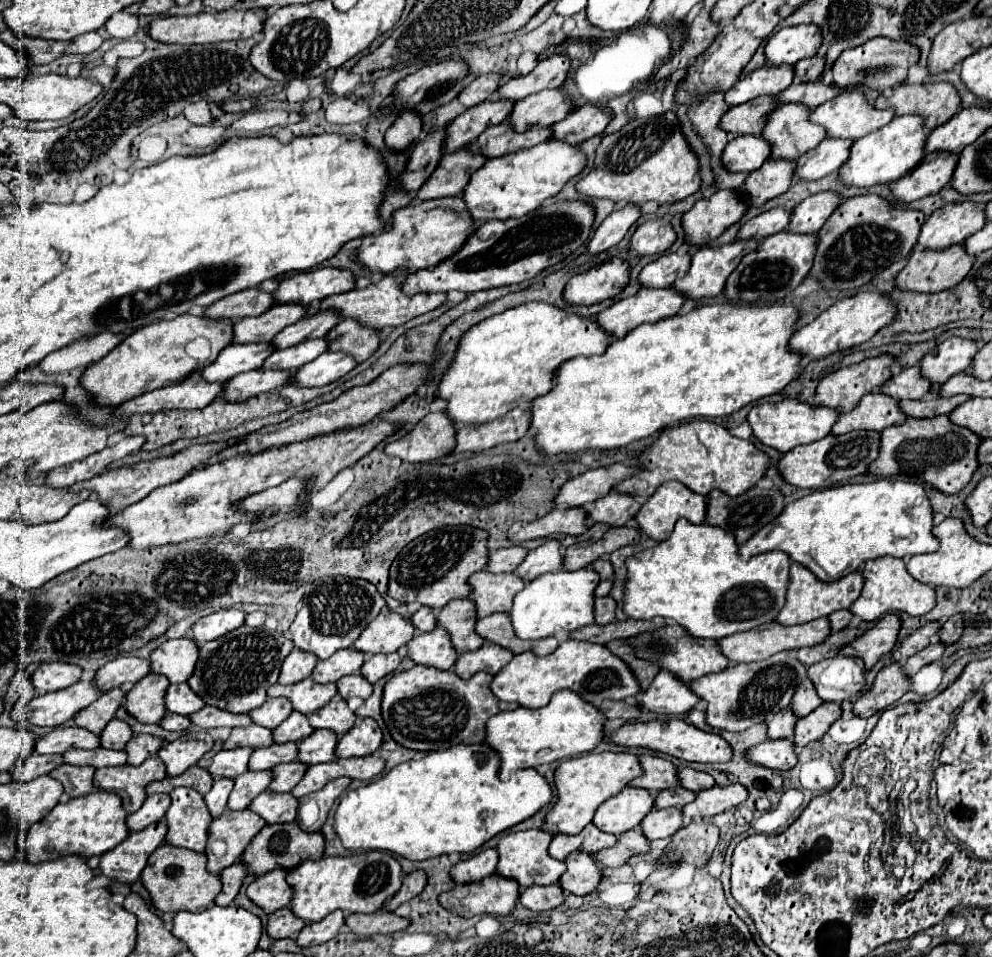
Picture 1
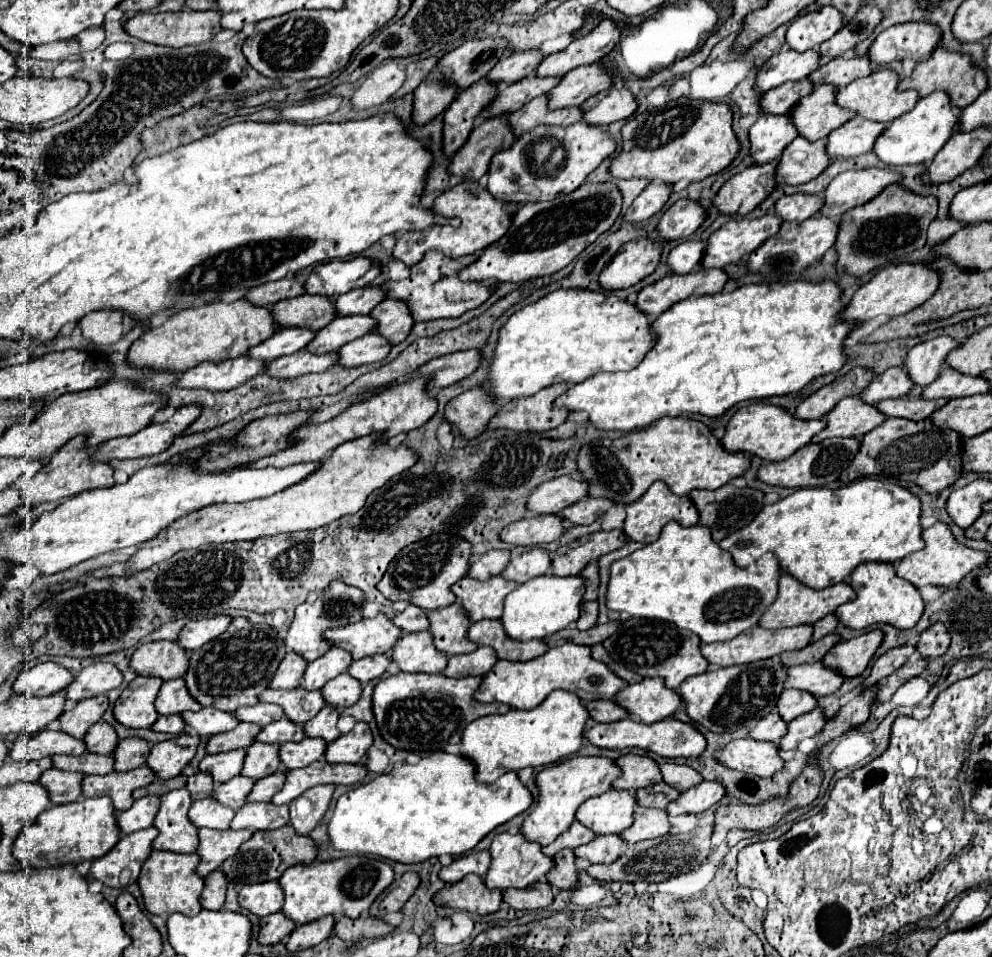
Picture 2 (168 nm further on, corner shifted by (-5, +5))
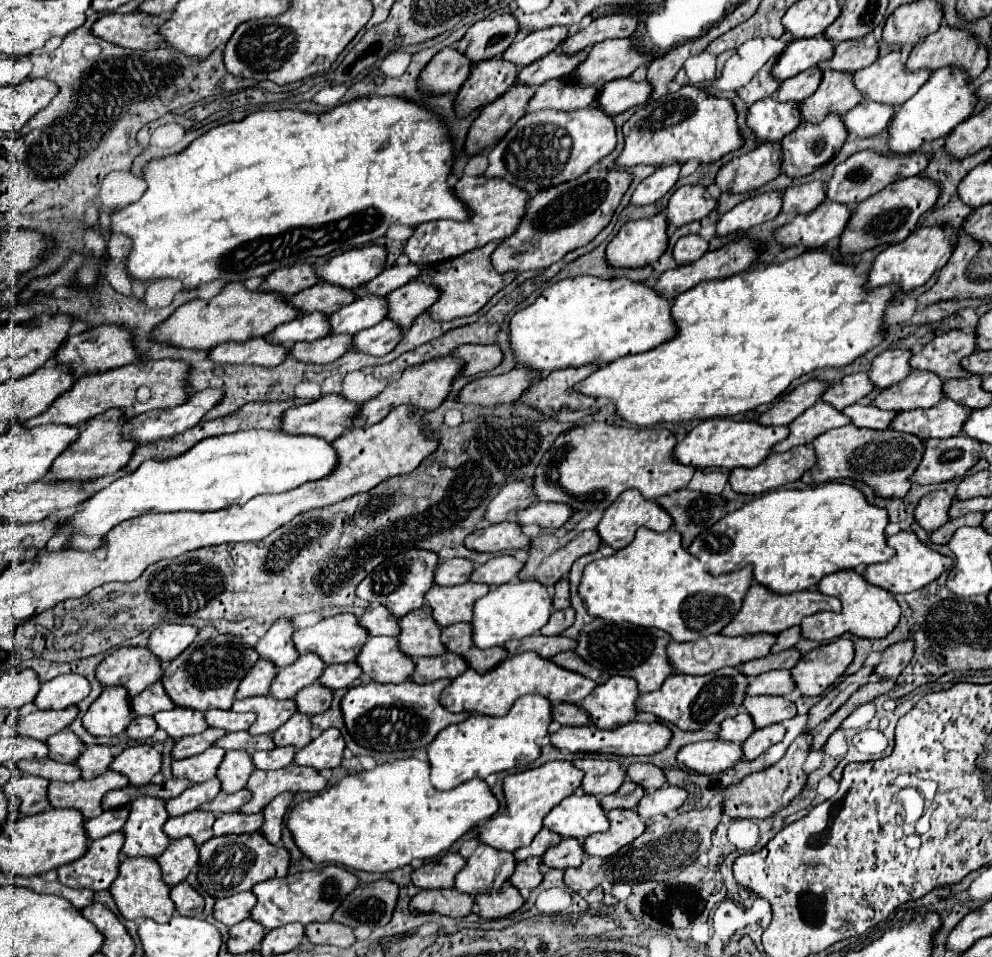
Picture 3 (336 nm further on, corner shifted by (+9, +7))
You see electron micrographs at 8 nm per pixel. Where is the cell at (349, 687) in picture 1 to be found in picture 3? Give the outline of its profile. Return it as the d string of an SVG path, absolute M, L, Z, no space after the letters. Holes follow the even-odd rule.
M314 682L314 684L306 686L306 688L302 688L294 700L296 700L300 712L310 714L310 716L322 714L332 704L332 690L326 688L324 684Z

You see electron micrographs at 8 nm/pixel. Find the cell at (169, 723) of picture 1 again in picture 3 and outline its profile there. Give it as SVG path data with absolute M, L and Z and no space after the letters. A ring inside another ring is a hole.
M136 716L130 722L126 734L128 734L128 738L134 738L134 740L146 740L146 738L152 738L156 730L158 730L158 724L154 722L152 716L146 716L146 718Z

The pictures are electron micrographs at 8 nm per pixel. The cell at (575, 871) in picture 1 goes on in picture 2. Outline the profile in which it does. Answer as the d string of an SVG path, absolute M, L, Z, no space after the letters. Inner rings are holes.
M560 850L554 858L552 870L546 874L546 882L558 890L572 890L576 882L576 868L574 868L574 852Z

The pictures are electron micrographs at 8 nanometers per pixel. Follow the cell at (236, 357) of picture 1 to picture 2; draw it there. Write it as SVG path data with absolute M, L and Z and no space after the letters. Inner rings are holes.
M294 326L294 328L282 328L278 330L272 338L268 338L266 342L254 346L252 350L248 350L248 354L256 360L276 360L280 356L286 354L294 354L302 348L308 346L308 342L312 342L312 338L316 336L314 330L304 328L304 326Z

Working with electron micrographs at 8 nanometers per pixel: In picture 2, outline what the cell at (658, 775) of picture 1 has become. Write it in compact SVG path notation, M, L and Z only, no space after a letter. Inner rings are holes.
M624 754L624 756L616 758L616 766L622 770L622 774L620 774L620 778L616 778L616 782L612 782L614 790L634 792L638 788L658 784L662 780L658 764L646 756Z

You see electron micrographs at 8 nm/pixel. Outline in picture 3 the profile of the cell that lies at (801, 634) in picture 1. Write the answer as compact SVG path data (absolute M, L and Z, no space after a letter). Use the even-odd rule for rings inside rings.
M714 634L706 636L702 640L682 644L682 642L672 642L668 644L668 656L670 662L674 664L676 672L682 674L710 674L714 670L720 670L724 666L738 666L754 658L762 658L772 652L772 646L776 644L778 634L754 634L754 636L724 636L724 634Z

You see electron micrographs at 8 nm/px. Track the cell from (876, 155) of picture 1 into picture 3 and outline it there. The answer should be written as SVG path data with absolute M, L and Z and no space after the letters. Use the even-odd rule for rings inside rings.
M960 68L936 70L930 74L926 84L894 112L894 118L886 128L888 146L894 154L912 154L924 142L948 136L960 122L964 122L974 112L974 106L974 88L970 86L968 76Z

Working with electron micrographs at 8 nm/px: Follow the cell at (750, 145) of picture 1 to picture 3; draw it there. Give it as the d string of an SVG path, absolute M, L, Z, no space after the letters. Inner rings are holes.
M774 98L758 100L750 106L748 116L746 116L746 124L752 130L752 134L756 136L758 144L760 142L780 142L788 132L792 132L800 124L798 102L776 102Z

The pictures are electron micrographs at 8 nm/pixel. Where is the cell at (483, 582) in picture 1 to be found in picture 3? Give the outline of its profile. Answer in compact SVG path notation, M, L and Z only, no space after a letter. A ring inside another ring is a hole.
M470 580L458 586L432 586L426 598L434 610L434 620L446 628L456 622L472 622L474 602L486 596L488 590L490 586Z

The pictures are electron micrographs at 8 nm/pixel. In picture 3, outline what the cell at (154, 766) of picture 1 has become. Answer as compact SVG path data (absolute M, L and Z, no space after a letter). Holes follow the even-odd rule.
M106 770L94 780L52 782L48 788L48 796L54 808L78 808L84 814L84 818L96 818L104 812L102 810L104 794L126 786L128 778L124 774Z

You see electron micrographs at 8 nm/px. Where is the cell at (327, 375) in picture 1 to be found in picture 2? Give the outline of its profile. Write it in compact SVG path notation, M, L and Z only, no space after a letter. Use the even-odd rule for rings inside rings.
M366 334L366 336L356 338L356 340L348 342L346 346L342 346L338 350L338 354L340 354L338 362L346 368L380 362L390 354L390 348L392 348L392 344L384 336Z

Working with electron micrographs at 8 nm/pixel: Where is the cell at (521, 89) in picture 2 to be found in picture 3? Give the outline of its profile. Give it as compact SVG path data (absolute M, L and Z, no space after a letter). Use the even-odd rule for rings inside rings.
M558 50L546 54L544 58L532 62L530 66L524 66L518 72L516 84L522 86L540 86L552 78L566 78L574 72L574 68L586 58L586 50L578 56L562 56Z

